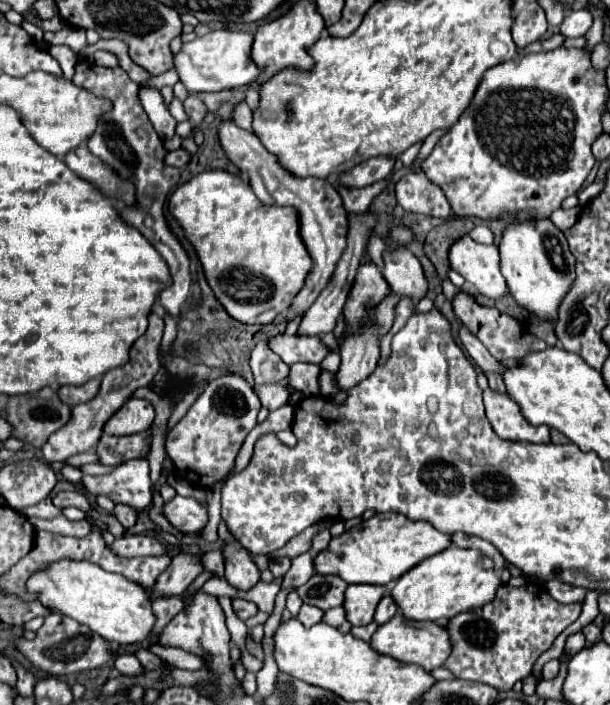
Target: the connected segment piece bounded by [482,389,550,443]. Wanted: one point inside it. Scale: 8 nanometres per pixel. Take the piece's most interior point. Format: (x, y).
(506, 420)

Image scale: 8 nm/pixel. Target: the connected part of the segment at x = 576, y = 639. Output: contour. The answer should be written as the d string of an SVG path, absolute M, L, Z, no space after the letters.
M578 631L578 633L574 633L574 635L570 635L568 639L566 639L566 645L564 645L564 653L562 653L562 657L560 657L560 661L564 661L566 657L572 657L572 653L578 653L582 647L586 645L586 639L584 639L584 635Z

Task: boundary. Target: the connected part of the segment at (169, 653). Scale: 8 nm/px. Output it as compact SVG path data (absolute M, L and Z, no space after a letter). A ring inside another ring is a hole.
M167 647L165 650L163 650L163 648L149 648L149 650L157 655L164 664L171 665L178 669L195 671L203 667L208 667L202 656L188 653L182 649Z

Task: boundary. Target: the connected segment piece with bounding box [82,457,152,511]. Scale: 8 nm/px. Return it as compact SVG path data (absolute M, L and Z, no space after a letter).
M148 457L124 461L108 475L84 475L82 485L94 497L108 495L116 503L126 503L142 511L152 499Z

